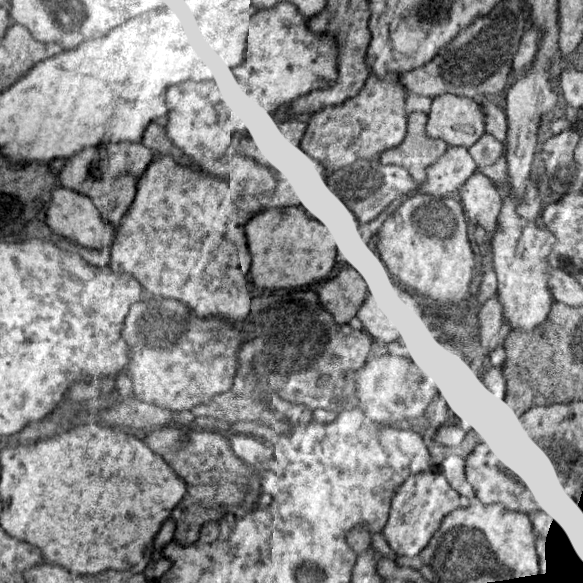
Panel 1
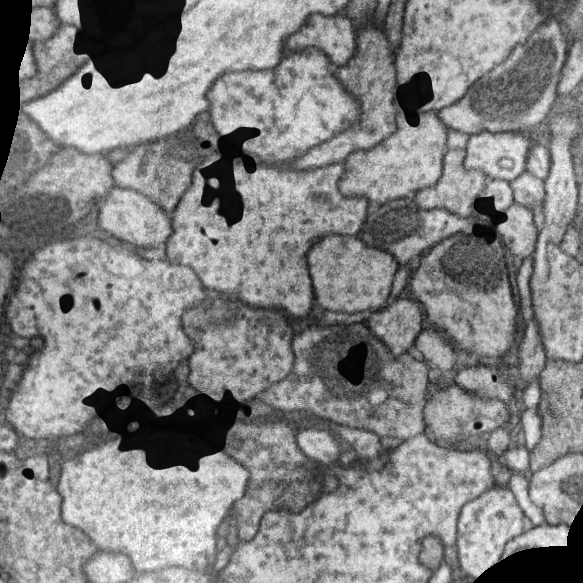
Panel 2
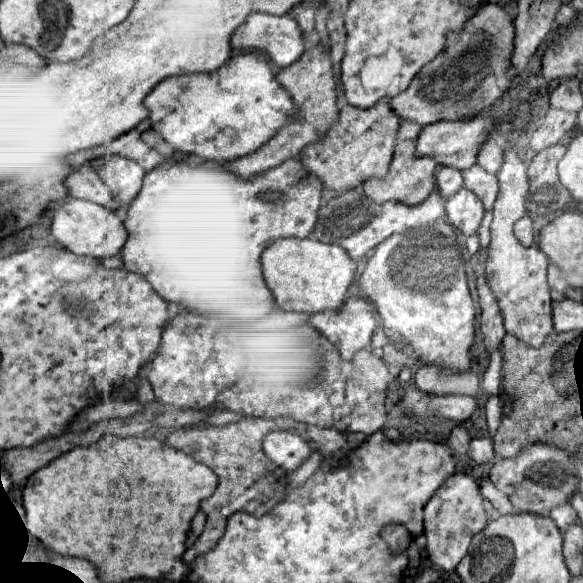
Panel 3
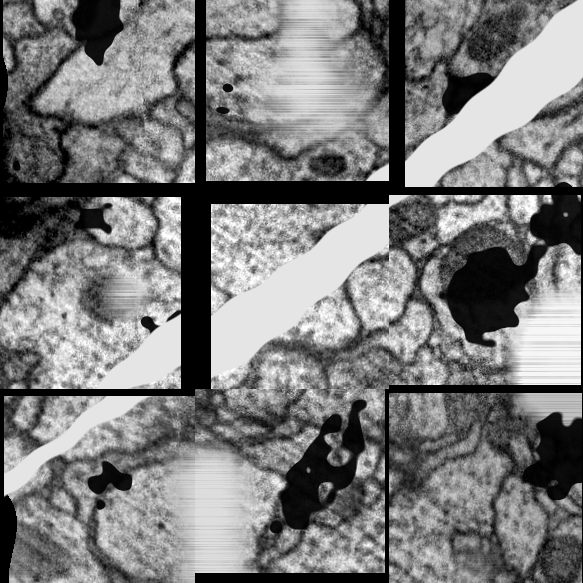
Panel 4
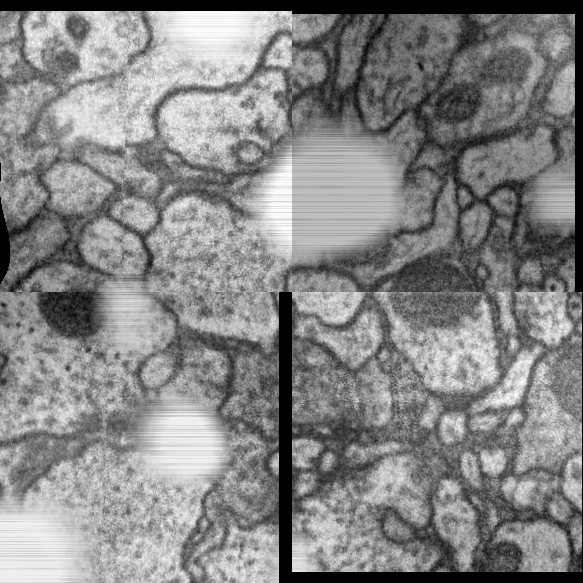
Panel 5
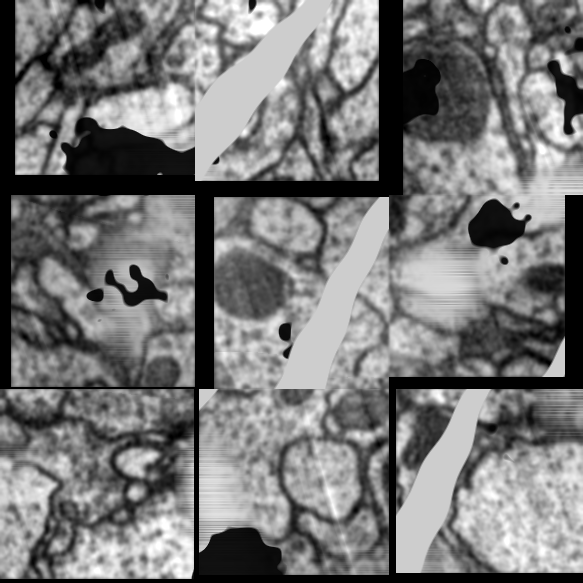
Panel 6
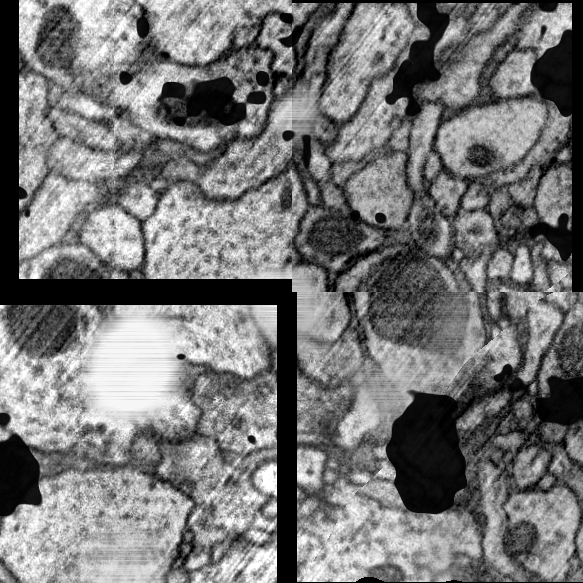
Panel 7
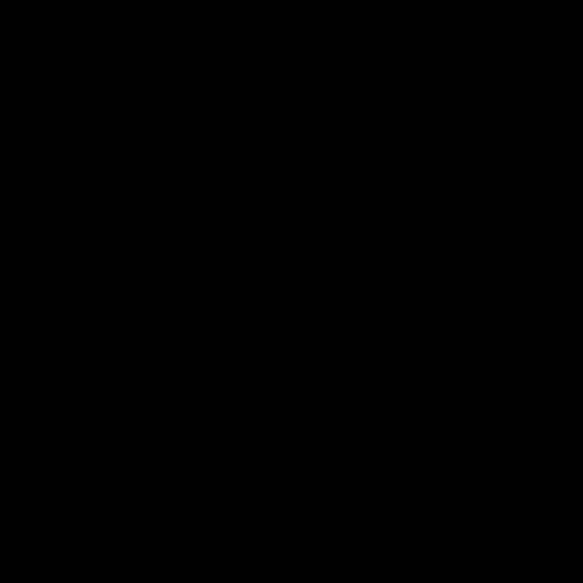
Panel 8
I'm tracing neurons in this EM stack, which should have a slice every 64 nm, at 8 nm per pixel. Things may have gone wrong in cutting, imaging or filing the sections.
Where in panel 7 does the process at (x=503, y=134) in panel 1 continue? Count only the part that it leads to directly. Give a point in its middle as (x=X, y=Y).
(x=477, y=197)

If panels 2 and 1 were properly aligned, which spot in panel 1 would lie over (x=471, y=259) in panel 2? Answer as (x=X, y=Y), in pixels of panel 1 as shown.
(x=434, y=221)

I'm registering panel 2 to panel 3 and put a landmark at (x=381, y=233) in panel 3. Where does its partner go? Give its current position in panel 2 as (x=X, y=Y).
(x=430, y=239)

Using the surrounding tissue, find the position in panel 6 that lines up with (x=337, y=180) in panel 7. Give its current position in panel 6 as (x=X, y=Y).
(x=346, y=154)

